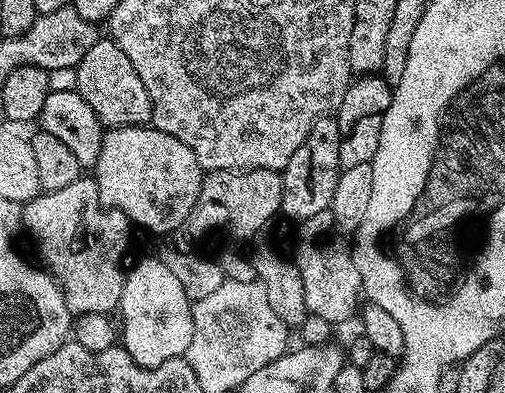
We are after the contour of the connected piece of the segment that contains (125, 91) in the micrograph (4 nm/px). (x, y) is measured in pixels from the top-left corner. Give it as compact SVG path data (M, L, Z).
M99 39L87 55L78 63L75 76L75 88L83 99L87 99L91 111L101 120L102 126L110 129L119 127L135 127L149 125L153 120L153 104L151 95L147 95L147 87L143 87L143 79L131 67L131 59L123 55L123 51L112 39Z

